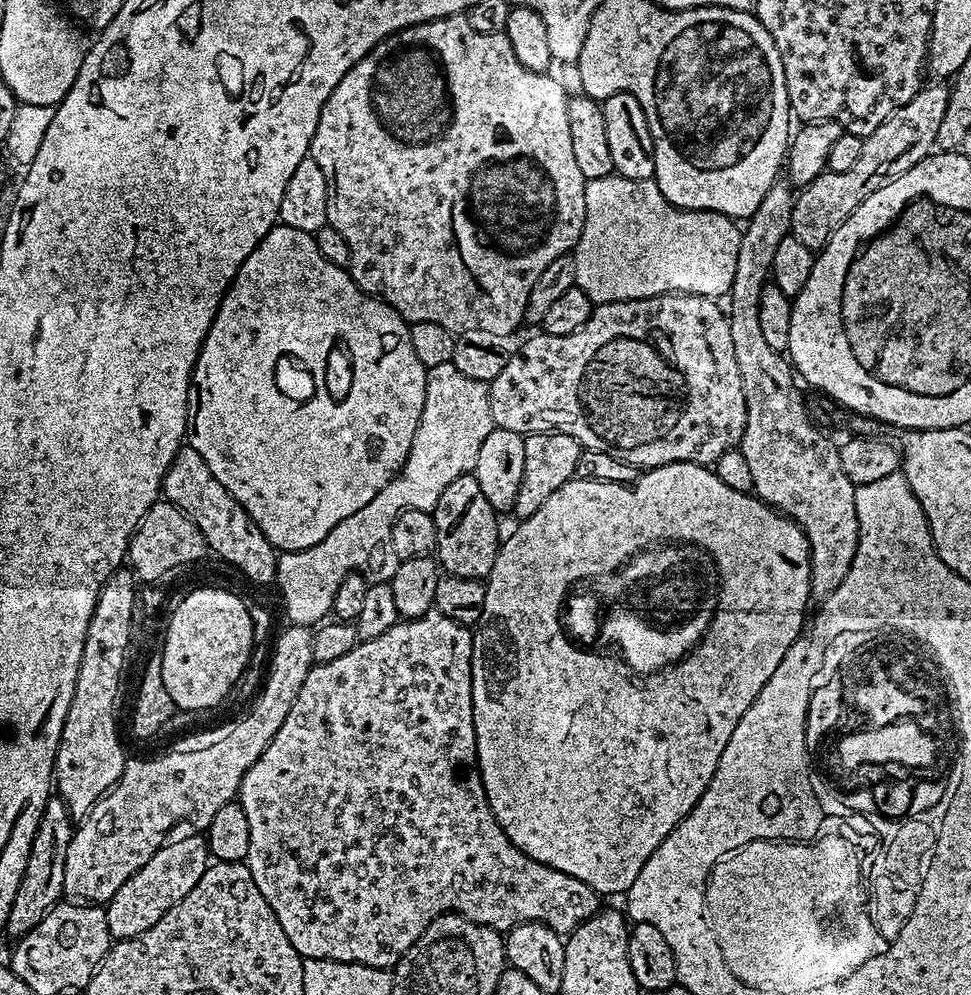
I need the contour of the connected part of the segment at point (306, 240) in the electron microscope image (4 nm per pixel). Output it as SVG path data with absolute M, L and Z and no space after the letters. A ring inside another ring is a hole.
M283 226L271 228L250 258L242 262L232 285L225 292L218 314L200 347L196 369L192 371L194 415L190 420L190 447L205 459L210 473L243 506L262 534L281 553L301 552L322 542L322 538L326 538L326 534L330 534L330 530L334 530L342 518L350 518L350 514L362 510L362 506L366 506L366 502L382 491L403 468L404 459L410 454L414 434L420 425L426 402L428 373L414 352L409 321L402 319L396 309L384 303L383 299L367 300L364 295L345 269L322 258L315 235ZM339 344L348 351L352 368L342 369L336 376L337 381L328 381L328 372L336 372L340 368L340 356L332 352Z

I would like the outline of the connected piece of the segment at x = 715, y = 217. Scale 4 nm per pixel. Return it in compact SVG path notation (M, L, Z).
M615 174L587 181L584 229L576 241L574 259L575 287L588 293L594 302L609 304L615 300L641 300L665 296L668 292L689 292L695 296L727 297L732 290L734 270L738 266L741 229L737 221L721 212L694 212L675 208L665 198L655 179L631 180Z

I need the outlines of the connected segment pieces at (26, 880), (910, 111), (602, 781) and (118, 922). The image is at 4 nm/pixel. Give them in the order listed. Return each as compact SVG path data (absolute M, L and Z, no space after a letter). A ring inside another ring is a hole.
M49 798L30 846L26 870L18 882L18 890L10 906L7 935L12 935L12 938L24 936L34 930L34 926L38 926L38 922L42 922L42 918L46 918L46 914L50 914L56 904L61 903L66 882L66 850L72 841L73 831L74 821L63 800Z
M944 82L925 83L919 92L910 98L910 102L893 107L893 112L884 121L873 127L872 133L864 137L862 155L857 159L856 165L851 170L843 172L830 172L825 170L822 175L816 176L814 182L803 185L795 193L792 201L792 217L790 235L798 238L802 246L813 250L823 250L832 237L884 184L889 184L894 178L906 174L918 162L922 162L936 148L936 135L938 125L946 114L948 105L949 85Z
M667 464L667 465L666 465L666 466L662 466L662 467L661 467L661 468L649 468L649 469L647 469L647 471L645 471L645 472L644 472L644 473L643 473L643 475L641 475L641 476L640 476L640 477L639 477L639 479L637 479L637 480L636 480L636 481L635 481L635 482L633 482L633 483L631 483L631 484L629 484L629 485L626 485L626 484L607 484L607 483L606 483L606 482L602 482L602 481L601 481L601 480L589 480L589 479L587 479L587 478L574 478L574 479L573 479L573 480L572 480L572 481L570 481L570 482L569 482L569 484L564 484L564 485L563 485L563 486L562 486L562 487L560 487L560 488L559 488L559 490L557 490L557 491L556 491L556 492L555 492L555 493L554 493L554 494L550 494L550 498L546 498L546 502L542 502L542 506L541 506L541 507L540 507L540 508L539 508L539 510L537 510L537 512L536 512L536 513L534 513L534 515L532 515L532 516L530 516L530 517L527 517L527 519L525 519L525 520L524 520L524 521L523 521L523 523L521 523L521 524L524 524L524 525L522 525L522 526L521 526L521 528L520 528L520 529L518 529L518 530L517 530L517 532L516 532L516 533L514 533L514 534L513 534L513 536L512 536L512 537L510 537L510 538L509 538L509 540L508 540L508 537L507 537L507 539L505 539L505 540L504 540L504 541L503 541L503 543L501 543L501 546L500 546L500 553L498 553L498 554L497 554L497 556L496 556L496 561L495 561L495 562L494 562L494 566L493 566L493 567L492 567L492 572L491 572L491 574L490 574L490 575L488 575L488 576L487 576L487 578L486 578L486 598L485 598L485 599L484 599L484 606L483 606L483 608L481 608L481 609L480 609L480 622L479 622L479 624L477 624L477 625L475 625L475 628L474 628L474 631L473 631L473 632L472 632L472 713L473 713L473 714L474 714L474 730L475 730L475 731L476 731L476 759L477 759L477 761L478 761L478 767L479 767L479 769L480 769L480 781L482 781L482 782L483 782L483 783L484 783L484 789L485 789L485 790L486 790L486 798L487 798L487 799L488 799L488 801L489 801L489 802L490 802L490 810L491 810L491 811L492 811L492 813L493 813L493 814L494 814L494 818L495 818L495 819L496 819L496 820L497 820L497 822L498 822L498 823L500 823L500 825L501 825L501 826L502 826L502 830L503 830L503 831L504 831L504 833L505 833L505 834L506 834L506 838L510 838L510 842L511 842L511 843L512 843L512 844L513 844L513 845L514 845L514 846L518 846L518 850L522 850L522 851L523 851L523 852L524 852L524 853L526 853L526 854L527 854L527 855L528 855L528 856L529 856L529 857L530 857L530 858L534 858L534 859L535 859L535 860L537 860L537 861L538 861L538 862L542 862L542 863L543 863L543 864L544 864L544 865L545 865L545 866L546 866L546 867L548 867L548 868L553 868L553 869L554 869L554 870L562 870L562 874L570 874L570 875L571 875L571 876L573 876L573 877L574 877L574 878L578 878L578 879L579 879L579 880L581 880L581 881L582 881L582 882L586 882L586 886L590 886L590 887L591 887L591 888L592 888L592 889L594 889L594 890L595 890L595 892L597 892L597 893L598 893L598 894L605 894L605 893L604 893L604 892L620 892L620 894L624 894L624 893L627 893L627 891L628 891L628 887L630 887L630 886L631 886L631 885L632 885L632 883L633 883L633 882L634 882L634 878L638 878L638 874L639 874L639 873L640 873L640 871L641 871L641 870L642 870L642 866L646 866L646 862L647 862L647 861L648 861L648 860L649 860L649 859L650 859L650 857L651 857L651 856L652 856L652 855L653 855L653 854L654 854L654 850L658 850L658 846L659 846L659 845L660 845L660 844L661 844L661 842L663 842L663 840L664 840L664 839L666 839L666 837L667 837L667 836L669 836L669 835L670 835L670 834L671 834L671 833L672 833L672 832L673 832L673 831L674 831L674 830L675 830L675 828L676 828L676 827L677 827L677 826L678 826L678 822L679 822L679 821L680 821L680 820L681 820L681 819L682 819L682 818L686 818L686 814L690 814L690 810L694 810L694 806L695 806L695 804L696 804L696 803L698 803L698 801L699 801L699 799L700 799L700 798L702 798L702 794L703 794L703 792L704 792L704 791L706 791L706 790L707 790L707 787L708 787L708 786L710 786L710 782L711 782L711 779L712 779L712 778L714 778L714 772L715 772L715 771L716 771L716 769L718 769L718 762L719 762L719 759L720 759L720 758L721 758L721 756L722 756L722 752L723 752L723 750L724 750L724 749L726 749L726 744L727 744L727 742L729 742L729 741L730 741L730 736L731 736L731 734L732 734L732 733L733 733L733 732L734 732L734 728L735 728L735 727L736 727L736 726L738 726L738 722L739 722L739 720L740 720L740 719L741 719L741 718L742 718L742 716L743 716L743 715L744 715L744 714L746 714L746 710L749 710L749 708L750 708L750 706L751 706L751 703L752 703L752 702L754 702L754 700L755 700L755 699L756 699L756 698L758 698L758 694L759 694L759 692L760 692L760 691L761 691L761 690L762 690L762 688L763 688L763 687L764 687L764 686L766 686L766 682L768 682L768 681L770 681L770 676L771 676L771 674L772 674L772 673L774 673L774 670L776 670L776 669L777 669L777 667L778 667L778 664L779 664L779 662L781 662L781 660L782 660L782 656L783 656L783 655L784 655L784 654L786 654L786 650L789 650L789 649L790 649L790 646L791 646L791 645L792 645L792 644L793 644L793 642L795 642L795 641L796 641L796 639L798 639L798 638L799 638L799 636L801 636L801 634L802 634L802 629L803 629L803 628L804 628L804 627L805 627L805 624L804 624L804 611L806 611L806 610L807 610L807 608L808 608L808 596L809 596L809 597L810 597L810 593L811 593L811 592L812 592L812 575L811 575L811 556L810 556L810 554L809 554L809 550L808 550L808 539L807 539L807 538L806 538L806 536L805 536L805 534L804 534L804 532L803 532L803 531L802 531L802 530L801 530L801 528L800 528L800 526L799 526L799 524L797 524L797 523L796 523L796 521L795 521L795 520L793 520L793 519L791 519L791 518L789 518L789 517L787 517L787 516L785 516L785 515L783 515L783 514L781 514L781 513L780 513L780 512L779 512L779 511L777 511L777 509L774 509L774 508L770 508L770 507L768 507L768 505L767 505L767 504L765 504L765 503L764 503L764 501L763 501L763 500L757 500L757 499L756 499L756 497L755 497L755 495L752 495L752 494L749 494L749 493L747 493L747 492L739 492L739 491L738 491L738 490L730 490L730 486L726 486L726 482L722 482L722 481L721 481L721 480L720 480L720 479L718 479L718 478L717 478L717 477L716 477L716 474L715 474L715 471L713 471L713 469L712 469L712 468L711 468L711 467L708 467L708 466L705 466L705 465L703 465L703 464Z
M203 835L184 836L181 840L169 839L130 879L114 894L106 905L108 929L113 941L129 940L154 926L170 906L182 902L194 886L198 886L198 878L208 869L210 853L208 841Z

